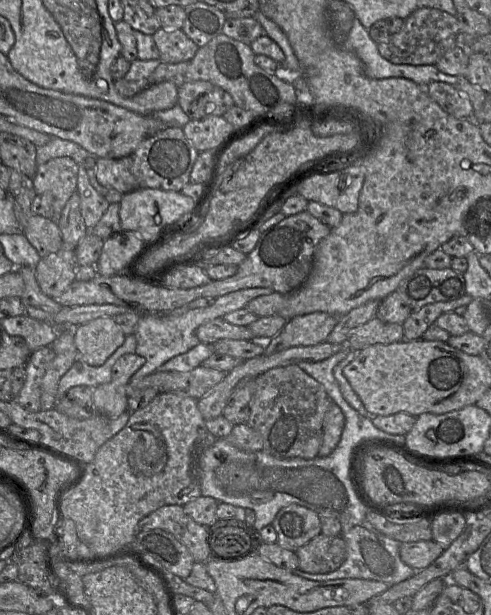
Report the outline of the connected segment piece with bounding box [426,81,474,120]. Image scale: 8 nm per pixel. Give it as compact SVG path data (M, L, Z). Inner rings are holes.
M435 81L431 82L426 91L448 114L457 119L472 119L474 109L469 98L454 85Z

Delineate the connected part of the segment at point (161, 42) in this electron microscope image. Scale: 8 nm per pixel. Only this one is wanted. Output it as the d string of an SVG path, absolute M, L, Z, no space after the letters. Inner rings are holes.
M161 27L152 37L159 51L159 59L165 63L188 61L199 48L181 29Z

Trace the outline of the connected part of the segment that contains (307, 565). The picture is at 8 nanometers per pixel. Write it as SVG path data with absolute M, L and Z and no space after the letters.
M320 533L300 547L296 554L300 570L311 574L326 574L343 564L347 557L347 546L342 536Z

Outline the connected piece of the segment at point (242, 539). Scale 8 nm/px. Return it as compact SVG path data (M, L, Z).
M235 518L218 519L208 527L208 543L211 558L224 561L236 561L251 554L258 554L265 542L259 542L260 531L251 533L251 526L246 521Z

